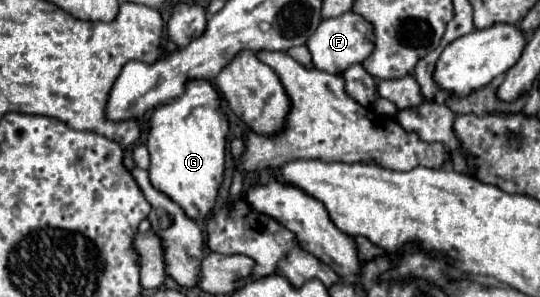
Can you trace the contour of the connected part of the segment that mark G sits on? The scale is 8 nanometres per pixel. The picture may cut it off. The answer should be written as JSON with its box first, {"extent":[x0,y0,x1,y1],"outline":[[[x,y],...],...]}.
{"extent":[147,79,229,219],"outline":[[[189,79],[181,97],[155,107],[149,119],[147,149],[151,153],[149,179],[155,189],[171,197],[191,219],[207,217],[215,205],[225,171],[229,121],[219,109],[219,93],[207,79]]]}

